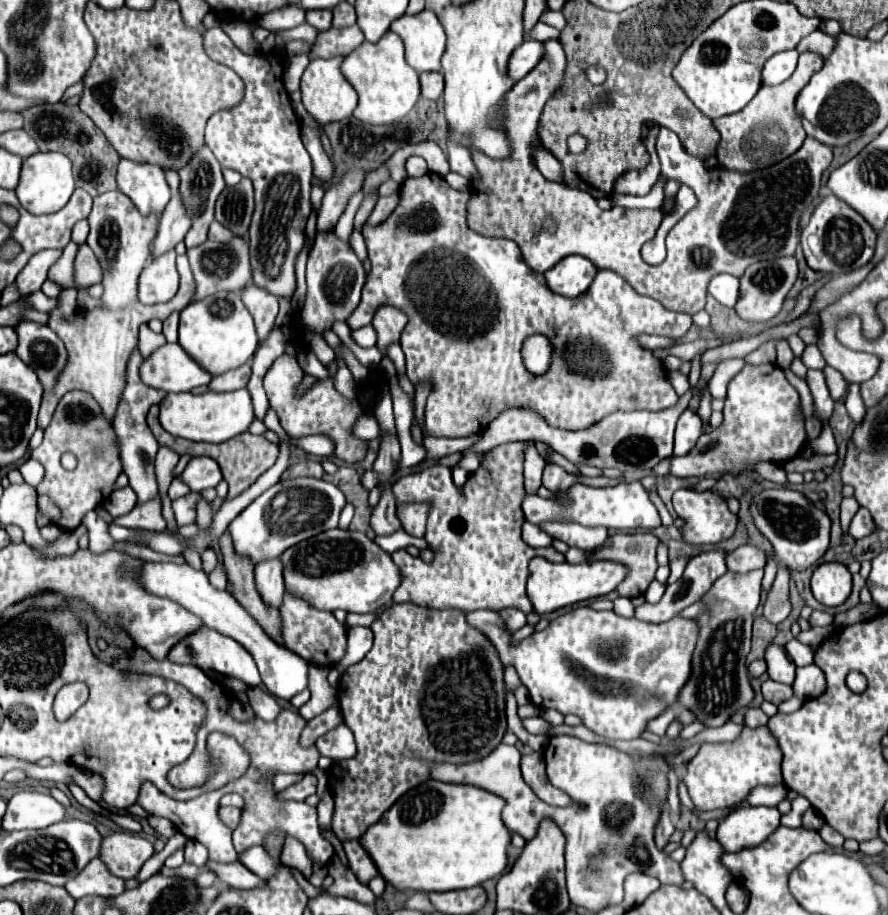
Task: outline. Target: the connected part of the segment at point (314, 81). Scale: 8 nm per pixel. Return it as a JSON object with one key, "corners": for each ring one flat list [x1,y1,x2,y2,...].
{"corners":[[337,55,331,59,313,59,301,77,303,105,309,111,309,115,313,115,321,125,339,121,339,119,347,119,347,117,351,117,353,109,357,107,357,93,355,93,353,85,347,83,345,75,341,73,343,59,345,59,343,55]]}

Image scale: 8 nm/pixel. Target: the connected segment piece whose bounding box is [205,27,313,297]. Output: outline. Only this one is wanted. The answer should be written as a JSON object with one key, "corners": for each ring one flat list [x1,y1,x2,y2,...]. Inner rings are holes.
{"corners":[[213,27,205,35,205,53,209,59,227,65,233,69,245,83,243,101,231,109,221,109,207,121,205,127,205,143,219,159,221,167,235,169,243,177,253,181,255,187,255,213,249,227,249,243,251,243,251,267,253,267,253,283,267,289,275,297,293,295,295,291,295,257,305,243,305,223,311,213,311,181,313,181,313,163,301,141,301,127,295,117,290,96,283,89,283,61,277,63,265,59,263,55,245,55,221,27]]}

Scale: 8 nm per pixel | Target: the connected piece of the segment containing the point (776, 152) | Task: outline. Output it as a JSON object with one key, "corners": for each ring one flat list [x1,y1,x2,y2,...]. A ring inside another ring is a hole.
{"corners":[[801,53,795,73,785,83,775,87,763,85,745,109,733,115,713,119,715,129,721,133,721,143,717,149,719,165,737,171,755,171,793,155,807,137,801,125,801,117,795,111,795,99,801,89,809,83,811,75,823,67,823,61,825,59,819,53]]}

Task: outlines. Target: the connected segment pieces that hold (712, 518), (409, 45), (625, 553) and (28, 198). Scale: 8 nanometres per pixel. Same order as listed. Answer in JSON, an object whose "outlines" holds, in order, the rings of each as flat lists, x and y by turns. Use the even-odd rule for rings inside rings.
{"outlines":[[[679,489,673,495,673,507,677,515,685,521,681,527,683,541,689,545,713,545,725,541,733,535,737,527,737,517,727,509,727,501,713,491,693,491,693,489]],[[425,9,417,15,403,15,391,23,391,31,403,39,407,63,417,73,441,69,445,31,433,11]],[[615,533,611,535,601,547,593,549,593,551,583,551,577,547,569,547,565,553,565,559,569,563,581,563,581,561,593,561,593,559,611,559,611,561,619,561,619,563,627,563,629,575,627,579,617,587,621,597,639,597,647,591,649,583,655,579,655,571,657,571,657,561,655,561,655,549,657,549,659,539,653,533]],[[49,151,49,153,35,153,23,161,21,181,15,189,15,193,27,211,31,211,35,215,55,213,61,207,65,207,65,203,69,201,73,191,75,191,75,179,71,173,71,159,67,155,63,155,59,151]]]}

